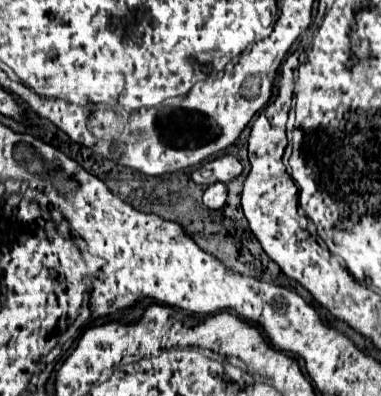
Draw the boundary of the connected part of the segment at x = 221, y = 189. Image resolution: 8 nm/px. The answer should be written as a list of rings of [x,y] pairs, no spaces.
[[[222,183],[210,185],[204,193],[204,205],[212,211],[218,211],[224,207],[224,203],[226,203],[226,185],[222,185]]]

